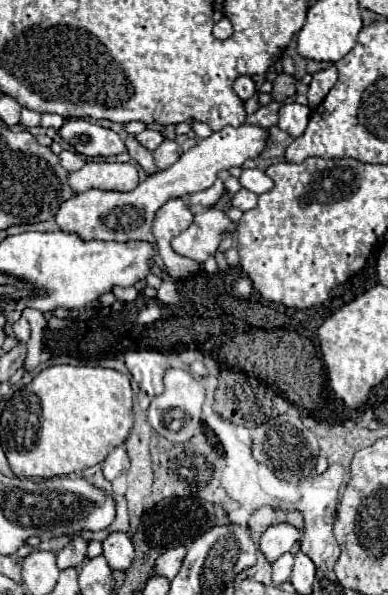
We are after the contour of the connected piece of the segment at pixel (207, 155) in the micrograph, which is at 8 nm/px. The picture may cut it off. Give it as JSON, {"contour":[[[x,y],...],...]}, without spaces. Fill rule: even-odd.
{"contour":[[[226,126],[220,132],[214,132],[210,138],[200,140],[192,150],[184,152],[180,160],[140,182],[130,192],[110,192],[90,188],[86,192],[74,194],[64,200],[56,212],[56,224],[62,232],[76,234],[82,240],[102,240],[102,242],[128,242],[128,240],[146,240],[152,242],[150,222],[156,210],[170,198],[178,198],[190,192],[206,190],[218,178],[222,170],[232,166],[242,166],[248,158],[258,158],[268,144],[268,128],[262,126]]]}

